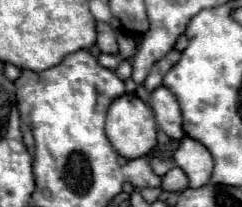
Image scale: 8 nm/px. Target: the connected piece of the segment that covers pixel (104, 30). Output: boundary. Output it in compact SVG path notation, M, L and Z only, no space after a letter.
M97 22L97 46L101 48L101 52L107 52L107 54L117 54L119 50L115 30L105 22Z

